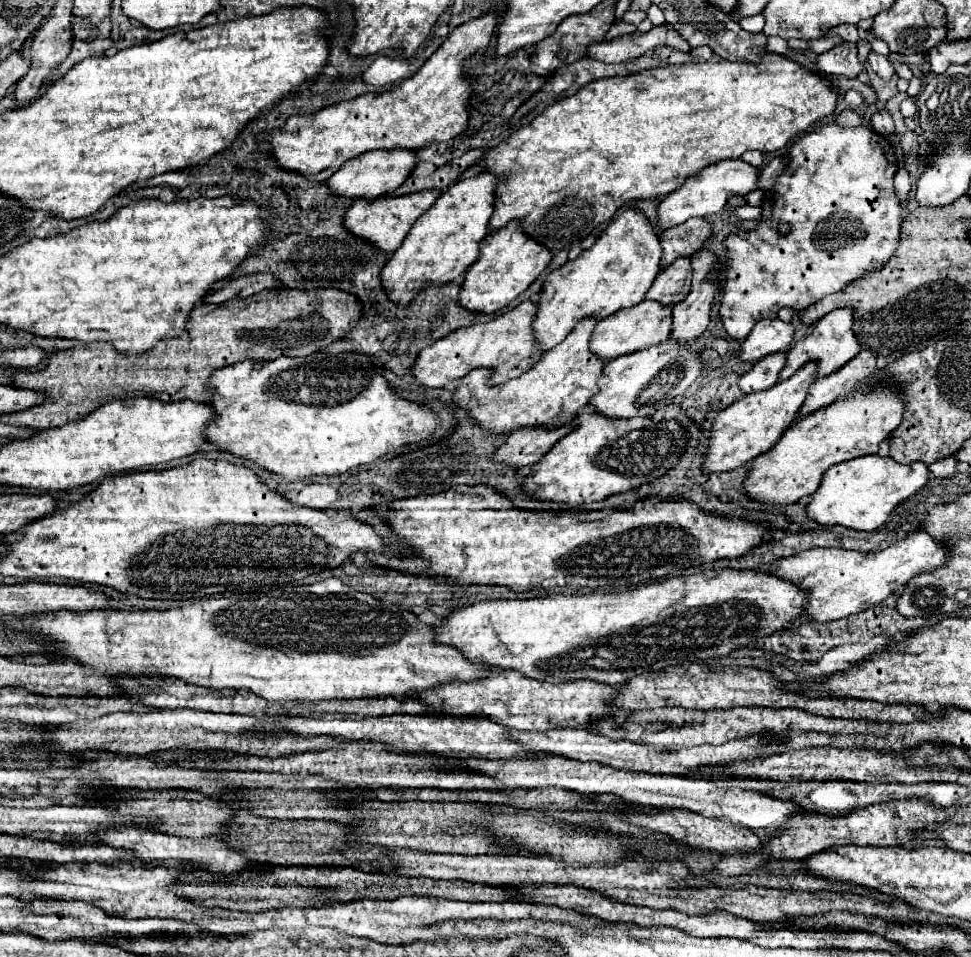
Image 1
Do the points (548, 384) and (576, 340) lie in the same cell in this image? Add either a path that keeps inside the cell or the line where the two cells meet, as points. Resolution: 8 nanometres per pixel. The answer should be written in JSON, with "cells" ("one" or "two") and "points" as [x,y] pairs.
{"cells":"one","points":[[555,380],[559,363],[568,354]]}

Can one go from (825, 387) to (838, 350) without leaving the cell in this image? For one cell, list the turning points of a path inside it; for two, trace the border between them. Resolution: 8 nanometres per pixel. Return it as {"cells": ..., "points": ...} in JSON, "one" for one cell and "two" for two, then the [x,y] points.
{"cells":"two","points":[[818,378],[826,377],[837,371],[837,369],[841,369],[843,365],[854,359],[862,349]]}

